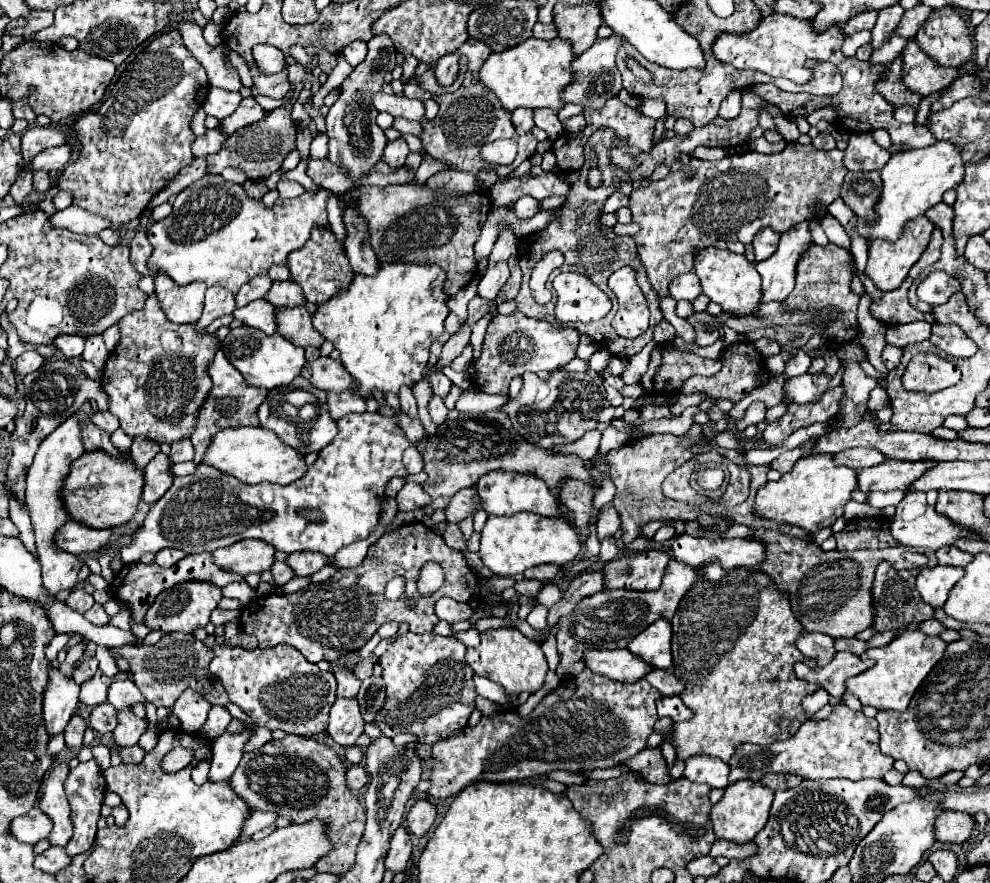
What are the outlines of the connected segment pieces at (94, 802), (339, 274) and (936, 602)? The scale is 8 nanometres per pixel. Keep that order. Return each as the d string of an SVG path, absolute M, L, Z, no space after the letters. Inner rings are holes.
M92 758L88 762L80 762L76 768L70 770L66 782L64 782L64 790L70 802L70 818L74 824L74 836L70 838L70 842L64 846L68 856L76 856L82 852L88 852L94 844L94 836L96 836L96 822L100 818L100 808L102 808L102 798L104 798L104 790L106 790L106 782L104 782L104 774L98 766L98 762Z
M314 228L308 242L300 250L294 250L288 254L286 266L290 270L290 280L300 284L306 300L312 304L328 302L340 290L346 290L354 280L354 272L346 260L344 248L336 242L334 234L324 228Z
M940 564L934 568L926 566L920 570L916 578L916 588L924 602L938 608L946 602L948 592L962 576L964 576L964 570L956 566L940 566Z

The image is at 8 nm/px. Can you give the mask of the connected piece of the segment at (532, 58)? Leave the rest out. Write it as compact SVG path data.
M528 38L526 42L500 52L492 54L480 68L482 84L496 94L502 108L508 112L516 108L554 108L562 106L560 102L560 88L570 82L570 62L572 52L570 44L564 40L536 40Z

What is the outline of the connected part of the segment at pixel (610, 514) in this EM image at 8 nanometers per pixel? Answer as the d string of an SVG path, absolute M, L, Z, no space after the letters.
M606 504L604 506L604 518L600 520L600 530L598 530L598 540L604 540L608 536L614 536L614 532L618 532L620 528L620 520L618 520L618 512Z

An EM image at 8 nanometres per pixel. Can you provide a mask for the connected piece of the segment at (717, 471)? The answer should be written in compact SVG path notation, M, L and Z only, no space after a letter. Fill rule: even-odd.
M704 468L698 472L697 483L704 489L716 490L724 480L722 468Z

